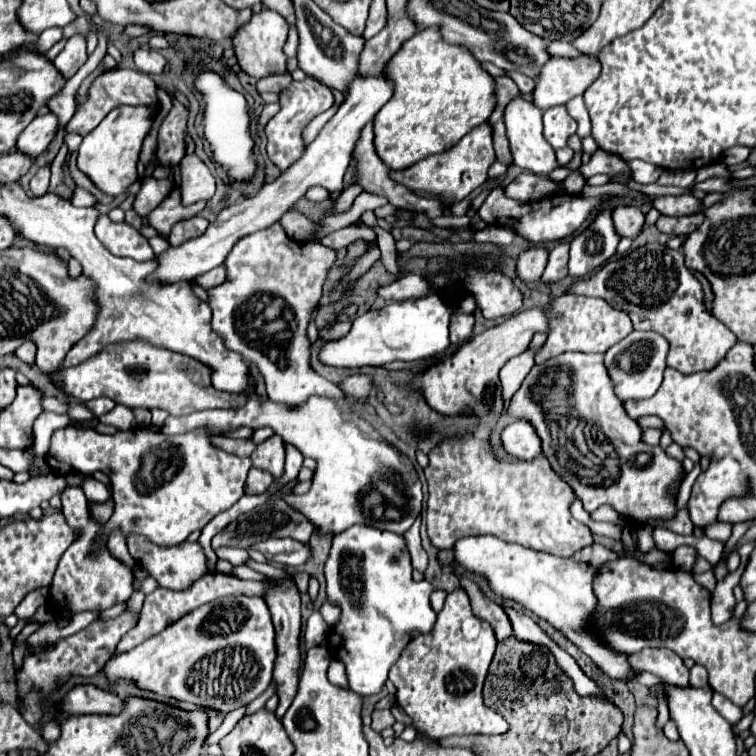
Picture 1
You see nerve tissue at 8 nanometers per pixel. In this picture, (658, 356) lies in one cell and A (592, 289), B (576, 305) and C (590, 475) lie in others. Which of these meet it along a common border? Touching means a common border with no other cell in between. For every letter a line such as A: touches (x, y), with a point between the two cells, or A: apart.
A: touches (661, 337)
B: touches (619, 342)
C: touches (611, 379)

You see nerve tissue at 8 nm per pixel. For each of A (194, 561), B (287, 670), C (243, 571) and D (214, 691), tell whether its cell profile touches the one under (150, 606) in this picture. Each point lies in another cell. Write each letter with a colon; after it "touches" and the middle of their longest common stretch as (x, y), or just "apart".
A: touches (185, 588)
B: touches (266, 591)
C: touches (247, 579)
D: touches (189, 612)

